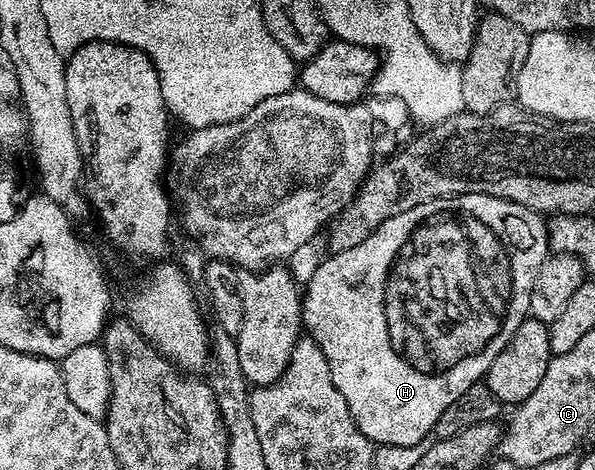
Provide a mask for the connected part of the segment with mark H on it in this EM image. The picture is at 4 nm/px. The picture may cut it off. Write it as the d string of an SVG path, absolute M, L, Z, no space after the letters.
M463 194L435 198L431 202L423 202L423 206L415 206L415 210L395 214L395 218L387 218L383 226L363 238L359 246L351 246L351 250L334 252L322 259L315 276L309 284L304 285L300 297L301 323L304 331L309 331L306 332L308 339L314 340L319 350L323 350L323 358L331 370L331 382L335 382L335 390L343 394L343 402L347 402L347 410L351 410L355 426L363 430L368 440L377 446L415 446L432 433L435 422L439 422L439 414L443 414L443 410L447 410L447 406L451 406L459 394L484 381L491 362L503 354L515 330L519 330L519 326L529 316L531 290L535 286L539 266L543 266L550 255L549 229L542 213L487 194Z

